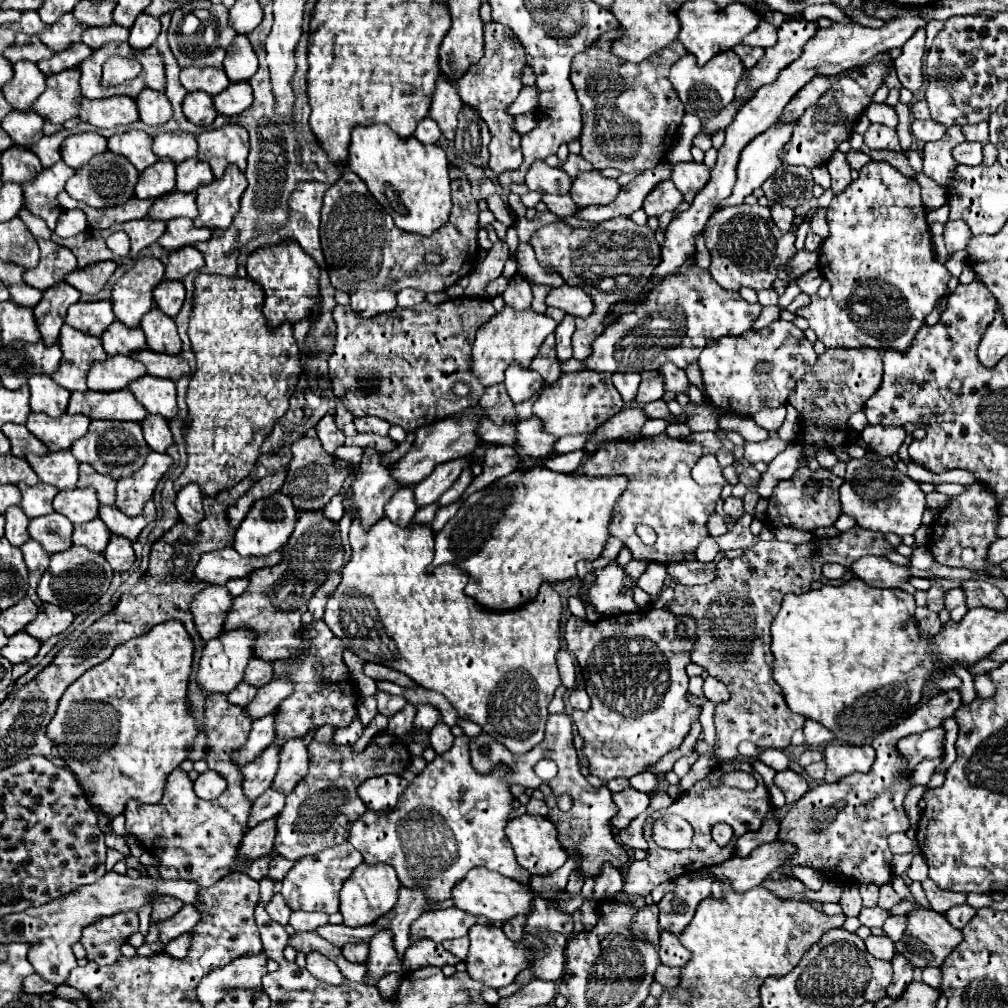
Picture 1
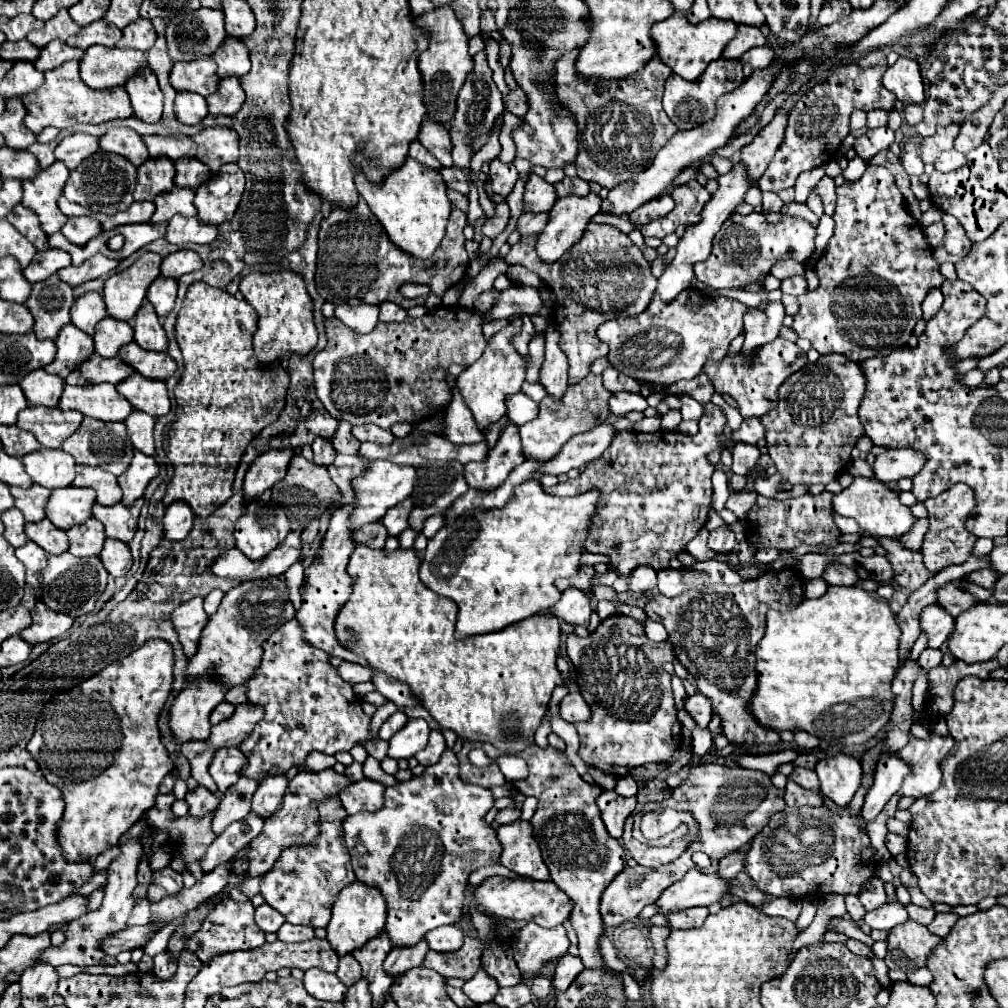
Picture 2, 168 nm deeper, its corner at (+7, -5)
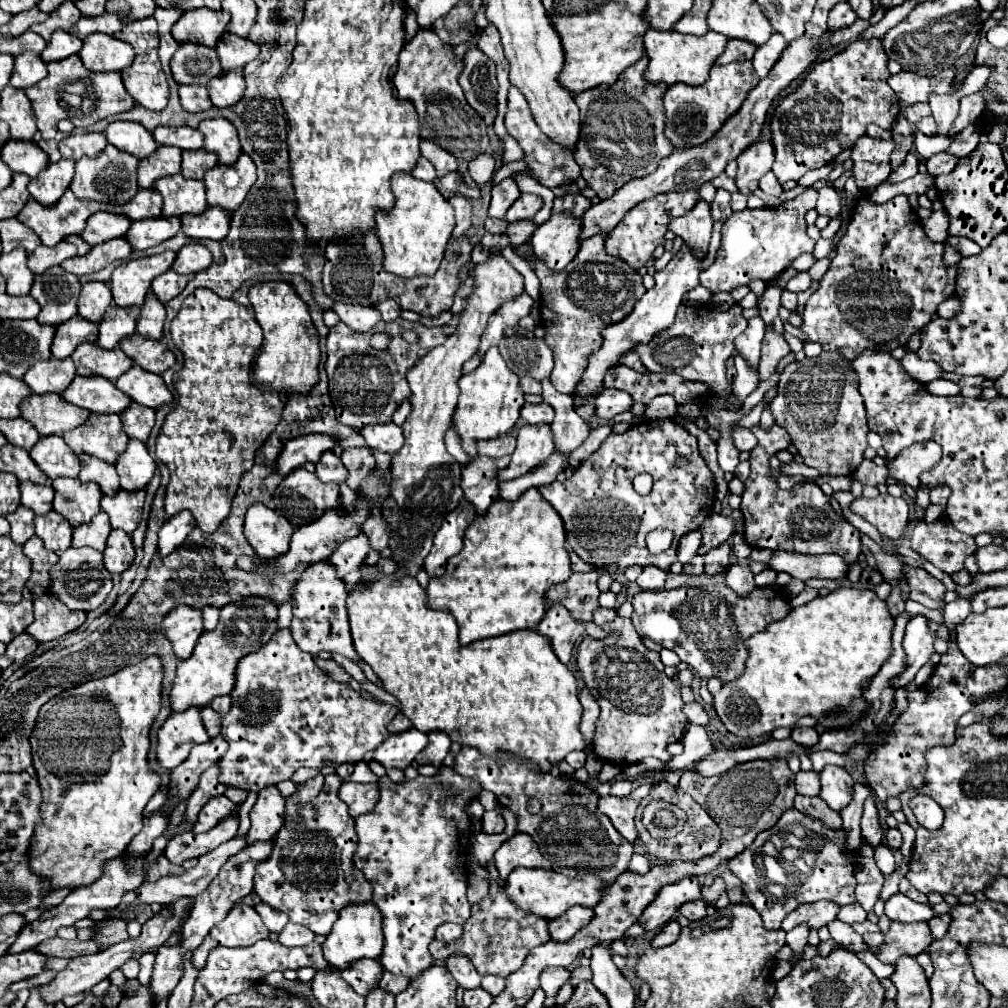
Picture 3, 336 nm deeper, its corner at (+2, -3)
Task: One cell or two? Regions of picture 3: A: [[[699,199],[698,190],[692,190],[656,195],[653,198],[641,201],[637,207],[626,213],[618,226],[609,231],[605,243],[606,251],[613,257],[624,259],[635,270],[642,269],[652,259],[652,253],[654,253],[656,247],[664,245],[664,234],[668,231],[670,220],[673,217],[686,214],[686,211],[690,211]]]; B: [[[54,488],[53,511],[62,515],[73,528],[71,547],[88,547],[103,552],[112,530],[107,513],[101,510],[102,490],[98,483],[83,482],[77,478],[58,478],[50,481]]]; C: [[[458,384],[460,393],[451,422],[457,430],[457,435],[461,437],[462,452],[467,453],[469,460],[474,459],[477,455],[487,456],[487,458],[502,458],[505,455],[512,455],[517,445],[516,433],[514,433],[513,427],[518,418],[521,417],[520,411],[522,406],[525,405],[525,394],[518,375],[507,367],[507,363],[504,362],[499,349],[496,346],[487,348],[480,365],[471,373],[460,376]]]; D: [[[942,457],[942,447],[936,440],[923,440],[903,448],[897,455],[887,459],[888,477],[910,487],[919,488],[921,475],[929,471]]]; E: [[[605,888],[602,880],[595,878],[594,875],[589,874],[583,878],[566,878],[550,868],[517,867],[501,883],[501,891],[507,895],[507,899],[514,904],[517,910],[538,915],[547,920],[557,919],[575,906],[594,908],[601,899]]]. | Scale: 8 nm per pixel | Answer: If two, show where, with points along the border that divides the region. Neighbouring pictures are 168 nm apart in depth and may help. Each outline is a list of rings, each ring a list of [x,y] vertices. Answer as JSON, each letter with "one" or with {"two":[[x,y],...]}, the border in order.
{"A":"one","B":{"two":[[100,509],[88,522],[73,528]]},"C":{"two":[[512,431],[491,438],[477,439],[474,442],[474,449],[477,454]]},"D":"one","E":"one"}

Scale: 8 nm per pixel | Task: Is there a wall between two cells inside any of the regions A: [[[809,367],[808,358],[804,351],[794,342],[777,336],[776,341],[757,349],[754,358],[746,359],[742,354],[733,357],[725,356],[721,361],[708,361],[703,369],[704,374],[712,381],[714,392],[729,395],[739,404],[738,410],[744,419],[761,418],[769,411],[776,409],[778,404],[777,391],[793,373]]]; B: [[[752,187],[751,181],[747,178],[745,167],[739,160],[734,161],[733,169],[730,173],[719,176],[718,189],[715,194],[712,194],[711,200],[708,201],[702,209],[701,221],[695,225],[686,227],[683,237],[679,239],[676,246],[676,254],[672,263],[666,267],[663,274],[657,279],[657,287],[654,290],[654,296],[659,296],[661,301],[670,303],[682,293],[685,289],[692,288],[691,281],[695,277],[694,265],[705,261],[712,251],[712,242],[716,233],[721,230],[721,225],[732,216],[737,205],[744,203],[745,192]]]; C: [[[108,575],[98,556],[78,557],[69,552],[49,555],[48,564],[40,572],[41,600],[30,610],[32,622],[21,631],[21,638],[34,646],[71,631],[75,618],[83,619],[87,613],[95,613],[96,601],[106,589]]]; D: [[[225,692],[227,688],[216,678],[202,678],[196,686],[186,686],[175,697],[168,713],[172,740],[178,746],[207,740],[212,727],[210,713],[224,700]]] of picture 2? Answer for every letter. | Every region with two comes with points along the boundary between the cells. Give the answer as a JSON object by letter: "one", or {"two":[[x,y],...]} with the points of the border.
{"A":"one","B":"one","C":{"two":[[41,599],[51,609],[65,612],[74,618]]},"D":"one"}

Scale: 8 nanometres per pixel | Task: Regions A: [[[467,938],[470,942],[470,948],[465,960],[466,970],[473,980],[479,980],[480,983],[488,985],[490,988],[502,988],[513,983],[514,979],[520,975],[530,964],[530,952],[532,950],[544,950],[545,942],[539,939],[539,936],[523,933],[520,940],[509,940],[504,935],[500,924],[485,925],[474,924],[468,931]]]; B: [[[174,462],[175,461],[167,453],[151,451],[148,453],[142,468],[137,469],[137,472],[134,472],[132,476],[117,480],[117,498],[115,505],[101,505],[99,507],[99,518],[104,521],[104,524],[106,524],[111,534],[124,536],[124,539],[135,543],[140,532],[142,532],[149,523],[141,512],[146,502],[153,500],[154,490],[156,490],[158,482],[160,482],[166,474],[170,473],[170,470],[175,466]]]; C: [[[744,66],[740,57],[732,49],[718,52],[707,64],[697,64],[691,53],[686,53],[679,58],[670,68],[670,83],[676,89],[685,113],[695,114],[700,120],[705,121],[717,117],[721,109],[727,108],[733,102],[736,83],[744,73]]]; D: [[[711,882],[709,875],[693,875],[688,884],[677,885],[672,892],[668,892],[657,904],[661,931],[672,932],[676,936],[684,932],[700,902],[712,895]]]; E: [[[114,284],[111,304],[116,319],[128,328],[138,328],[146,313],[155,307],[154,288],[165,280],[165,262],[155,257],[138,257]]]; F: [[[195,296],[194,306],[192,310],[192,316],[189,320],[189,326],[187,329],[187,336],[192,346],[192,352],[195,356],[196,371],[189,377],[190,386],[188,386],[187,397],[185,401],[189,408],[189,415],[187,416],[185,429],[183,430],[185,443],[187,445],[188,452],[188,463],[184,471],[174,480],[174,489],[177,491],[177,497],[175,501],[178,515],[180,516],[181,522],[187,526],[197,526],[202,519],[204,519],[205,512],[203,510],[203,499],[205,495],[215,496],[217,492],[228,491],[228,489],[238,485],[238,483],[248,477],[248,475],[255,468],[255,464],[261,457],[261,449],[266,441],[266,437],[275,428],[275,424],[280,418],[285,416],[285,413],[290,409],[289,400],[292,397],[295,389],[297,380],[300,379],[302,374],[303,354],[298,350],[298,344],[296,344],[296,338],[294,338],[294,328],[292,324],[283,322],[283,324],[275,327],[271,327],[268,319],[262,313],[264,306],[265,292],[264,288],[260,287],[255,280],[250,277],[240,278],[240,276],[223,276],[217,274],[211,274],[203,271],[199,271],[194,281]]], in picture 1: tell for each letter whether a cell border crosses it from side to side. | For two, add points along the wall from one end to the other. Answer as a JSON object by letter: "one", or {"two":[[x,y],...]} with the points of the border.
{"A":"one","B":{"two":[[114,505],[129,515],[140,514]]},"C":"one","D":"one","E":"one","F":{"two":[[177,491],[187,483],[196,482],[204,495]]}}

